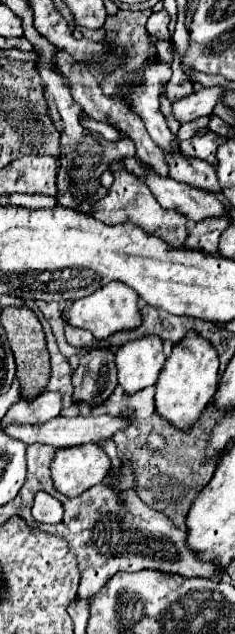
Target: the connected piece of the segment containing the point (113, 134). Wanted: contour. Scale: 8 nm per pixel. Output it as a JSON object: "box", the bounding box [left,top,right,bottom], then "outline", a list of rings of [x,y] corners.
{"box":[82,119,122,141],"outline":[[[82,119],[82,123],[86,123],[86,129],[90,129],[90,131],[96,131],[96,133],[100,133],[106,141],[118,141],[118,139],[122,139],[122,133],[118,131],[118,129],[114,129],[114,127],[110,127],[110,125],[104,125],[104,123],[94,123],[92,119]]]}

